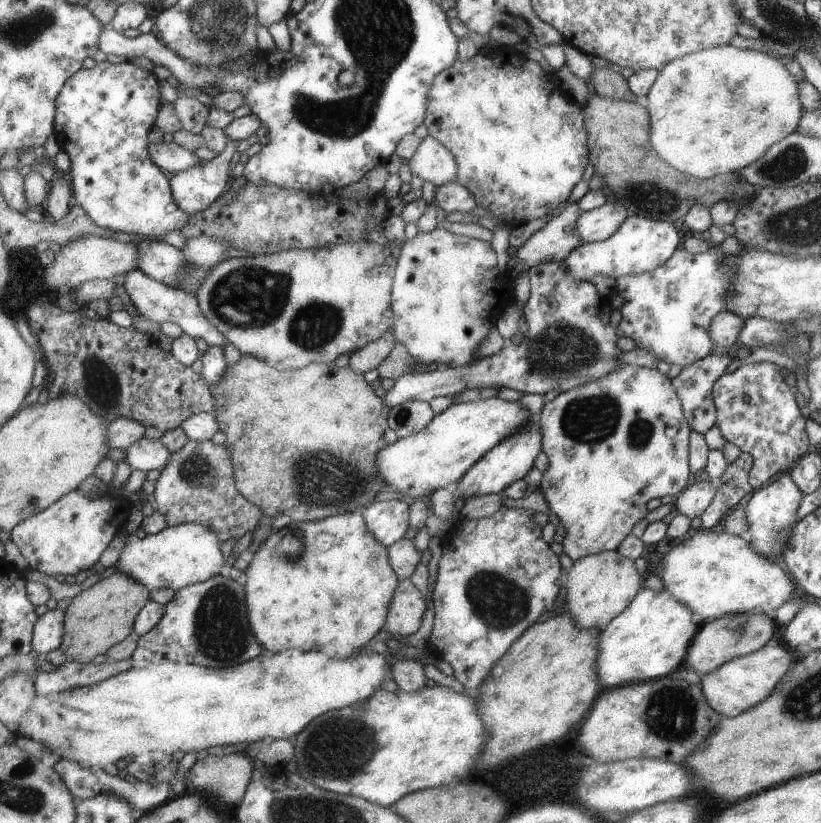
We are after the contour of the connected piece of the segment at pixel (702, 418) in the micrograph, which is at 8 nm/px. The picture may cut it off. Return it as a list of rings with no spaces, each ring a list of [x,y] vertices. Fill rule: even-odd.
[[[728,353],[722,355],[706,355],[703,359],[684,367],[680,374],[672,379],[675,391],[683,403],[683,412],[686,414],[691,430],[705,434],[718,422],[718,409],[714,403],[714,384],[718,382],[724,370],[732,361]]]

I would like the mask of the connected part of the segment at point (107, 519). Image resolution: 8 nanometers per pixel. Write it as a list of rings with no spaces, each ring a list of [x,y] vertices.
[[[78,489],[70,494],[63,496],[62,499],[55,502],[50,508],[44,512],[34,515],[32,518],[20,523],[13,531],[13,541],[21,549],[22,554],[26,557],[28,564],[32,569],[45,572],[53,577],[64,574],[76,576],[82,570],[92,571],[96,563],[102,558],[102,555],[116,535],[126,533],[128,528],[128,520],[132,520],[132,504],[124,495],[115,493],[112,496],[104,496],[103,499],[92,500],[92,496],[85,496]]]

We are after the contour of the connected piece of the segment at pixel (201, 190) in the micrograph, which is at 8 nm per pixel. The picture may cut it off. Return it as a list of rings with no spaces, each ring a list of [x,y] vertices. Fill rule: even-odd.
[[[228,139],[225,149],[214,160],[176,173],[171,180],[171,193],[184,212],[198,213],[219,198],[230,180],[228,168],[236,151],[235,141]]]

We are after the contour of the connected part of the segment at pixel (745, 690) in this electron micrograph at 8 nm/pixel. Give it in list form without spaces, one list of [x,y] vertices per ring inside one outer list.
[[[764,645],[758,651],[736,657],[724,663],[722,667],[706,675],[700,675],[700,686],[705,692],[708,704],[723,717],[737,717],[749,708],[762,703],[774,692],[784,674],[790,670],[792,654],[786,646],[768,648]]]

